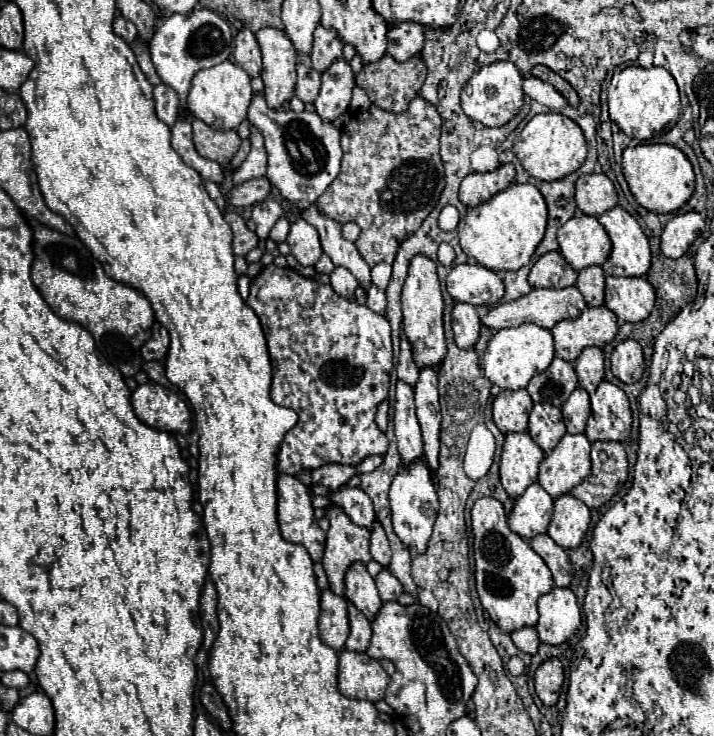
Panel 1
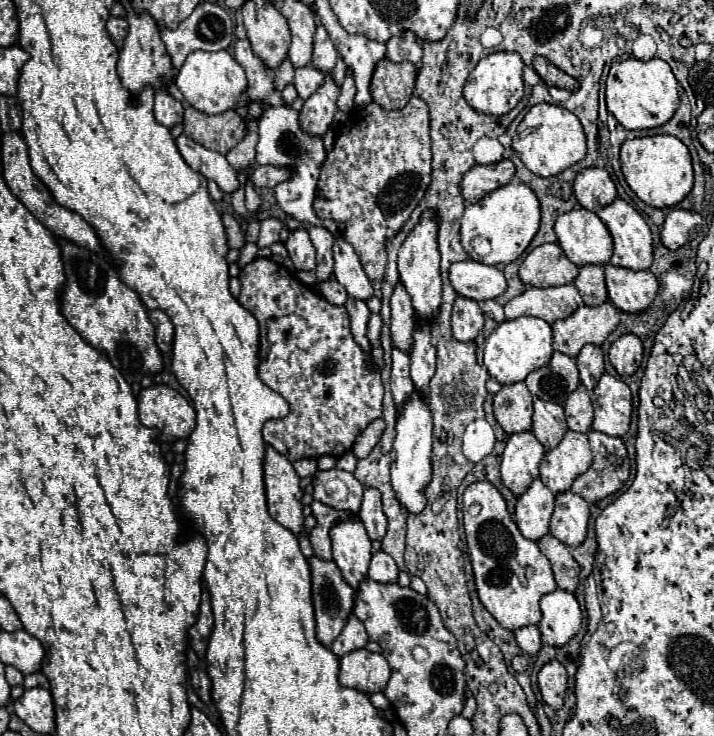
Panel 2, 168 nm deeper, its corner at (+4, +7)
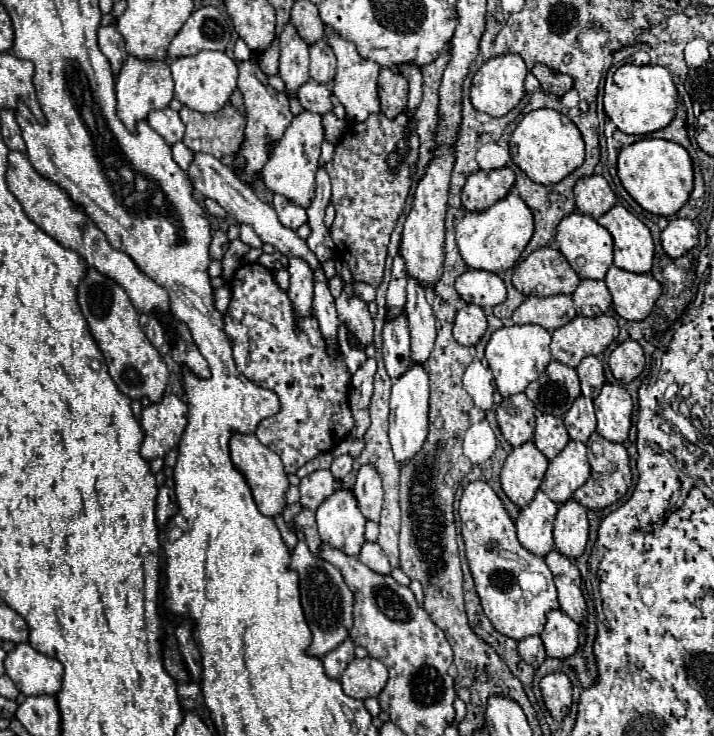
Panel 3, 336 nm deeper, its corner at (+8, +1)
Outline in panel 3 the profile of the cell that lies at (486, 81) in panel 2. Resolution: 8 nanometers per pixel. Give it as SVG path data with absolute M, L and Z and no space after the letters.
M504 54L490 58L482 64L482 68L474 74L470 86L470 100L478 112L486 112L494 118L508 114L524 96L524 78L526 78L526 64L518 54Z

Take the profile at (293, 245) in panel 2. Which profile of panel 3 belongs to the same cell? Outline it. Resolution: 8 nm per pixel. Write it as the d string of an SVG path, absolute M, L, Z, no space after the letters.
M290 258L290 288L288 288L288 296L294 302L294 308L298 310L298 316L302 314L312 314L310 306L312 306L312 290L314 290L314 282L312 282L312 268L308 266L306 260L302 258Z

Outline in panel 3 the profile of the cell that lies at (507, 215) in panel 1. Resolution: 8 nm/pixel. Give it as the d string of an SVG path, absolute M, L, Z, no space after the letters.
M512 190L506 198L498 200L482 212L468 212L456 224L456 244L460 248L462 260L476 270L486 270L502 274L508 268L514 268L522 250L530 242L534 232L534 218L526 202Z

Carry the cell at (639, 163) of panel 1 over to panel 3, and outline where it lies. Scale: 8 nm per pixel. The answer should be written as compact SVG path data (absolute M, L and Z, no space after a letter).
M638 140L618 154L618 178L626 192L646 210L656 216L676 214L692 192L692 162L688 152L668 140Z

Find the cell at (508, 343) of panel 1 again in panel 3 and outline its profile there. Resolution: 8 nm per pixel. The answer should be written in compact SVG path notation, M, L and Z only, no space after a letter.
M524 324L524 326L504 326L496 330L486 346L486 360L488 368L494 374L494 382L498 392L506 398L518 392L524 392L524 388L534 382L550 364L550 332L536 324Z

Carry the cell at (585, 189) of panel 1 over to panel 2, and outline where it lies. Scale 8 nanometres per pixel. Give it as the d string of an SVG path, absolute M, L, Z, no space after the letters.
M586 168L574 180L574 194L582 208L598 212L616 200L616 186L604 168Z

